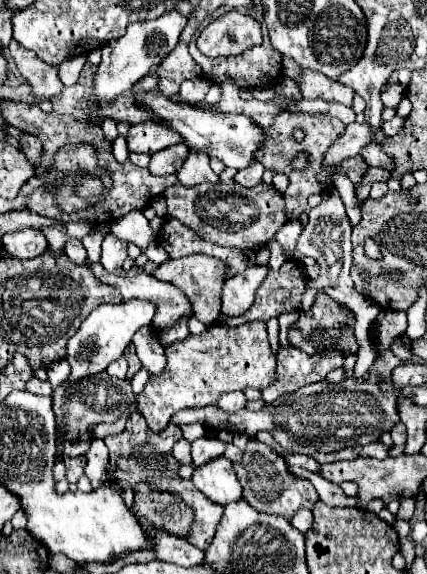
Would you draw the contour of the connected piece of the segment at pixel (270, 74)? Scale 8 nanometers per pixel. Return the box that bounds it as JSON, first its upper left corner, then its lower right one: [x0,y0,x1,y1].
[189,26,281,90]

